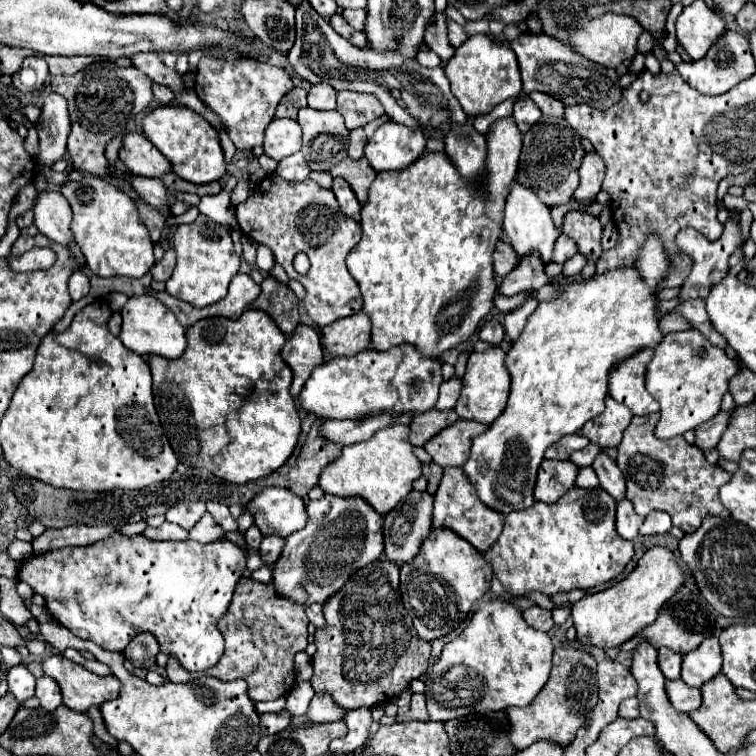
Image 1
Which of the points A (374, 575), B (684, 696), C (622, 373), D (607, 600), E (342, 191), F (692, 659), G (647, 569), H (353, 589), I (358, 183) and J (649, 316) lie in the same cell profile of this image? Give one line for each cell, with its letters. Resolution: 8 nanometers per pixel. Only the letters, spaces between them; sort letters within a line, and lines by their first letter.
A H
B
C
D G
E
F
I
J

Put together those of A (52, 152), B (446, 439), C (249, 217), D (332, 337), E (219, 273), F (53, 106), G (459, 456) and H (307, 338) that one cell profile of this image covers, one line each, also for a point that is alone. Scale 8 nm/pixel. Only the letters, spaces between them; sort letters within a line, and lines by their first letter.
A F
B G
C
D
E
H

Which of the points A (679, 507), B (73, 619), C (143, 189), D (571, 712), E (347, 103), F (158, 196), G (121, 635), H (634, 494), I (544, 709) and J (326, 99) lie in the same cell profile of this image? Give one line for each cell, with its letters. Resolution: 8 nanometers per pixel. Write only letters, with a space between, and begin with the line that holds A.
A H
B G
C F
D I
E
J

